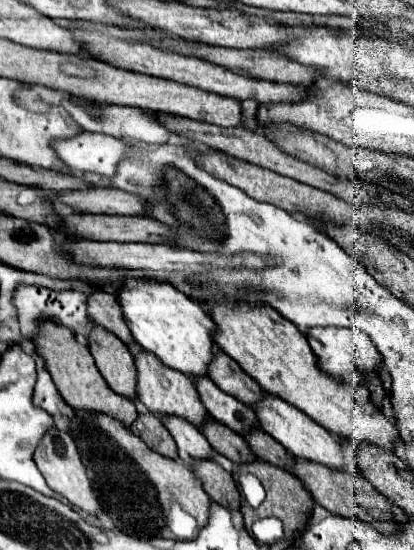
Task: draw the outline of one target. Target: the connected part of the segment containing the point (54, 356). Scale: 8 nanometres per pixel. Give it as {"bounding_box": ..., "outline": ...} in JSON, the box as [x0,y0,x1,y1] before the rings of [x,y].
{"bounding_box":[33,318,137,426],"outline":[[[49,318],[39,320],[37,324],[37,336],[33,338],[33,344],[37,348],[37,354],[43,358],[59,394],[63,400],[73,408],[85,408],[85,410],[99,410],[103,414],[111,414],[119,418],[125,426],[131,426],[131,422],[137,418],[137,410],[131,398],[119,396],[113,392],[97,369],[93,356],[89,354],[89,348],[77,340],[77,336],[67,328],[61,326]]]}

